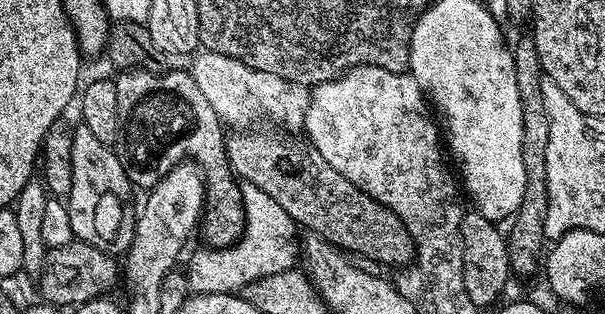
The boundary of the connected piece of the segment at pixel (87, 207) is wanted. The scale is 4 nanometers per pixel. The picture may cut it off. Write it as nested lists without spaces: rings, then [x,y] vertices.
[[[82,126],[71,132],[71,165],[73,166],[73,190],[65,198],[69,210],[69,226],[73,226],[76,241],[97,246],[103,252],[112,254],[126,253],[135,234],[136,205],[131,205],[133,185],[119,161],[119,154],[114,147],[97,142],[97,137]]]

